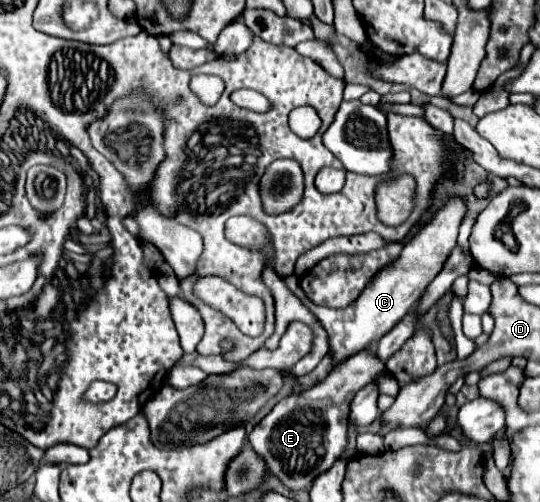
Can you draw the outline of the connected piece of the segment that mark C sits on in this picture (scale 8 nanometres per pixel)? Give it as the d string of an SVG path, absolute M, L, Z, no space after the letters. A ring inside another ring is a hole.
M451 200L439 214L435 214L435 218L429 224L425 224L419 230L419 234L415 234L403 246L401 256L393 264L389 264L389 268L383 268L381 272L377 272L377 276L373 276L369 288L365 288L365 292L361 292L361 296L347 308L313 308L313 304L305 300L305 294L301 294L297 276L285 278L287 286L311 308L311 312L319 318L321 326L325 328L329 338L329 352L333 356L333 366L341 364L343 360L351 358L353 354L365 348L375 346L375 342L381 336L385 336L389 328L393 328L399 320L403 320L403 316L407 316L407 312L423 296L427 284L441 272L451 250L457 246L457 232L463 216L465 204L461 200Z

